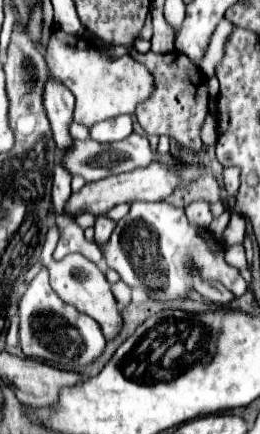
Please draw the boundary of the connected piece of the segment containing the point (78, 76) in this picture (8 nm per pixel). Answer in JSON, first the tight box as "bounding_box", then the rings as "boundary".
{"bounding_box":[45,31,155,127],"boundary":[[[53,31],[45,61],[49,73],[55,81],[61,81],[75,95],[76,123],[91,127],[93,123],[101,123],[107,119],[115,119],[119,115],[133,115],[135,107],[153,95],[155,81],[145,65],[135,61],[131,55],[123,55],[119,59],[109,59],[99,53],[99,49],[85,41],[79,35],[69,35],[63,31]]]}

